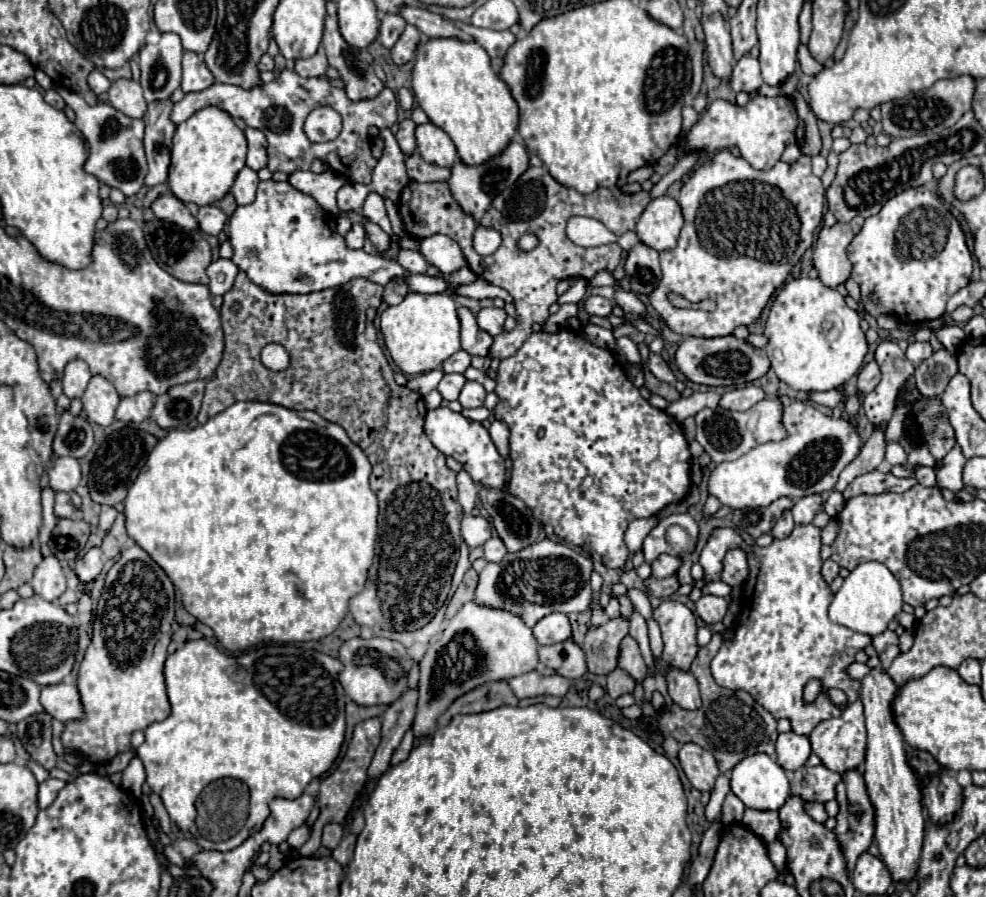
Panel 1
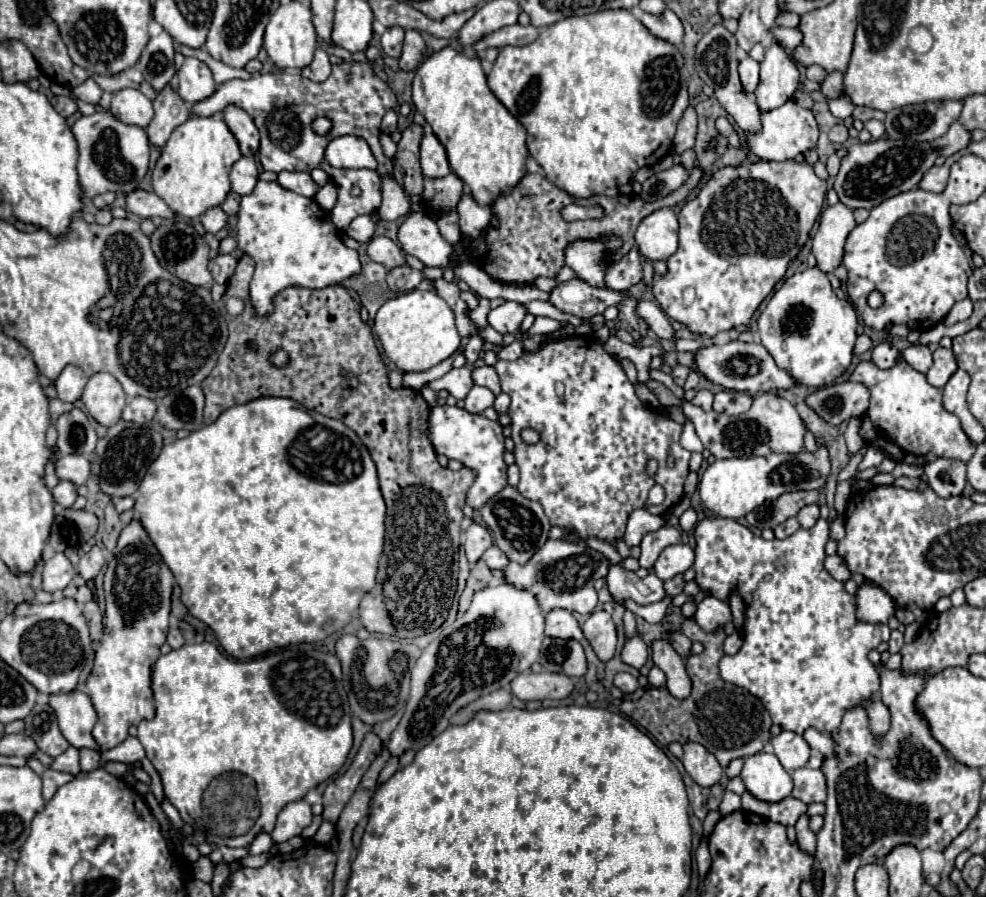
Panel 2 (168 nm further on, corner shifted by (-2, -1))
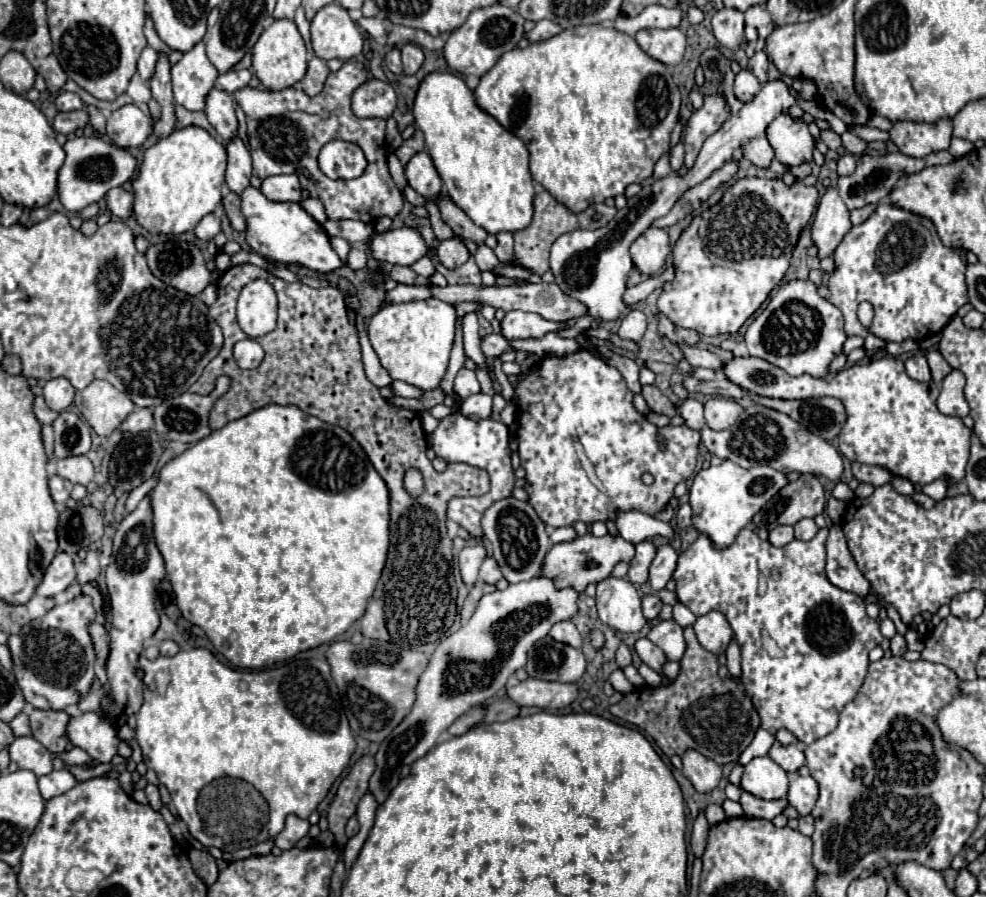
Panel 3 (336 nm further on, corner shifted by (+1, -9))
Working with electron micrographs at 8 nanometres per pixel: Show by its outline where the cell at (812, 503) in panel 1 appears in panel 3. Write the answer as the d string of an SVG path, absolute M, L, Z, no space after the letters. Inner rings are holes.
M801 519L797 525L795 525L795 539L799 541L809 541L815 537L815 533L819 531L819 527L815 525L813 519Z

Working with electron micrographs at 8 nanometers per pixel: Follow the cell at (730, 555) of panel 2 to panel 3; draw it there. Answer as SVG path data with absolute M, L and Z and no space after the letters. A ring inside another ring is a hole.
M823 527L823 529L819 529L819 533L811 539L811 541L791 541L789 545L785 545L785 547L773 547L769 541L761 541L759 537L757 537L757 533L755 531L751 531L751 529L743 529L739 535L737 535L737 539L729 545L729 547L723 547L723 549L717 549L713 543L711 543L711 539L707 539L707 535L699 535L695 541L693 541L693 545L687 549L687 551L683 551L681 555L679 555L679 563L677 563L677 569L675 569L675 573L673 573L673 579L677 581L677 597L679 597L679 601L683 603L683 605L687 605L695 615L705 615L707 611L721 611L725 617L727 617L727 621L729 621L729 625L733 627L733 633L735 633L735 639L737 639L737 643L739 643L739 647L741 647L741 677L739 679L735 679L739 685L743 685L745 687L745 691L747 691L747 695L753 699L753 705L755 705L755 709L757 709L757 713L759 713L759 717L761 717L761 727L763 729L767 729L771 735L775 735L775 731L779 731L779 729L787 729L787 731L791 731L799 741L803 741L803 743L813 743L813 741L817 741L817 739L821 739L821 737L825 737L827 733L831 733L835 727L837 727L837 719L839 719L839 713L841 713L841 709L843 709L843 705L847 703L847 701L851 701L855 695L857 695L857 691L861 689L861 685L863 685L863 679L865 679L865 675L867 675L867 665L869 665L869 659L867 659L867 655L869 655L869 651L873 649L873 647L877 647L881 641L883 641L883 635L881 635L881 631L879 631L879 623L875 621L875 619L871 619L867 613L865 613L865 601L863 601L863 597L859 597L859 595L855 595L855 593L847 593L847 591L841 591L841 589L837 589L835 585L831 585L829 583L829 579L825 577L825 541L827 541L827 535L829 535L829 527ZM759 579L765 579L767 581L767 593L763 595L763 597L759 597L757 595L757 581ZM761 629L767 629L769 631L769 635L775 639L775 643L779 645L779 649L783 651L783 657L769 657L765 651L763 651L763 647L761 647Z

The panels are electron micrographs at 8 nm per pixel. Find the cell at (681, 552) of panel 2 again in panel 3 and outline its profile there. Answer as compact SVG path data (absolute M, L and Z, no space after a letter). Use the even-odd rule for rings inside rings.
M663 545L657 549L657 555L655 555L651 569L649 569L649 583L651 583L653 591L665 589L667 581L673 577L673 571L677 567L677 559L679 559L679 553L671 545Z

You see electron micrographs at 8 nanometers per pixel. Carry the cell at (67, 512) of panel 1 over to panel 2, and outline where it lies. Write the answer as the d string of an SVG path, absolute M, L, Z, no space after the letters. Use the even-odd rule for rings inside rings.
M60 481L60 483L52 489L52 495L54 495L56 503L62 505L62 507L72 507L74 501L76 501L76 497L78 497L76 487L74 487L70 481Z

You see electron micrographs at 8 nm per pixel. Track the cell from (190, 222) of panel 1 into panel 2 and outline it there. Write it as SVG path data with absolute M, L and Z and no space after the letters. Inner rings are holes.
M134 189L134 191L126 193L126 209L142 219L174 217L174 213L166 207L166 203L162 199L158 199L158 195L150 193L150 191L142 191L142 189Z

